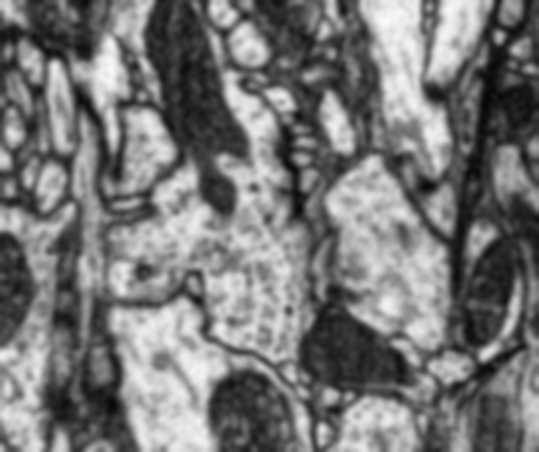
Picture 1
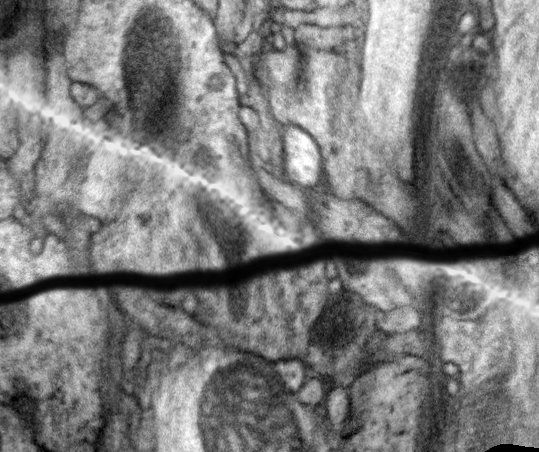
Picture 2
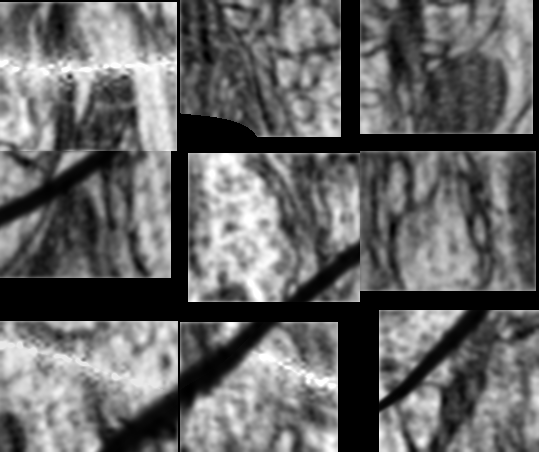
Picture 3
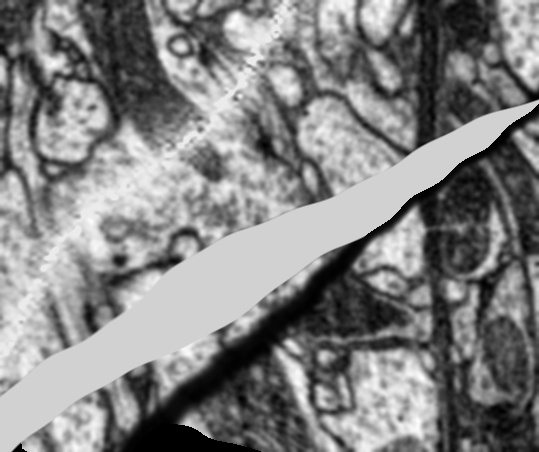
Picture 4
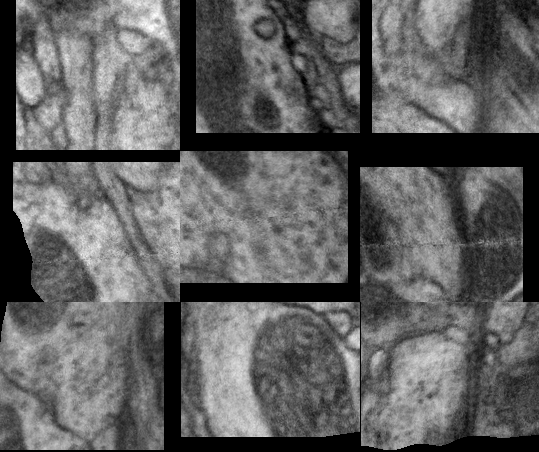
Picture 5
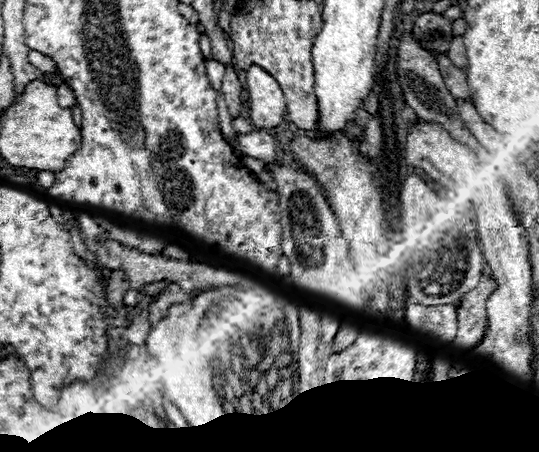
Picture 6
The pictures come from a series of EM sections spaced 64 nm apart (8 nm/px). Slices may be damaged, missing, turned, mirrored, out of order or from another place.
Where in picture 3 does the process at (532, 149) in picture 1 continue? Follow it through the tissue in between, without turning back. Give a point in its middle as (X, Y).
(125, 171)

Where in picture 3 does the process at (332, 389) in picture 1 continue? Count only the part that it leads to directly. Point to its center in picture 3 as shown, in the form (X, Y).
(287, 70)

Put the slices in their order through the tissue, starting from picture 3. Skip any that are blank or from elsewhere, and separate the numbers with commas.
3, 6, 2, 5, 4, 1

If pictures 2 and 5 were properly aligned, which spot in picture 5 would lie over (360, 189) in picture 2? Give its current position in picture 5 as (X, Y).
(411, 95)

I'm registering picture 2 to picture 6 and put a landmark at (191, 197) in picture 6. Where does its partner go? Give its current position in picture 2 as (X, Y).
(247, 237)

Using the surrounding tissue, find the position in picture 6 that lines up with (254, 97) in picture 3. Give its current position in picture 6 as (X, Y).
(293, 375)

